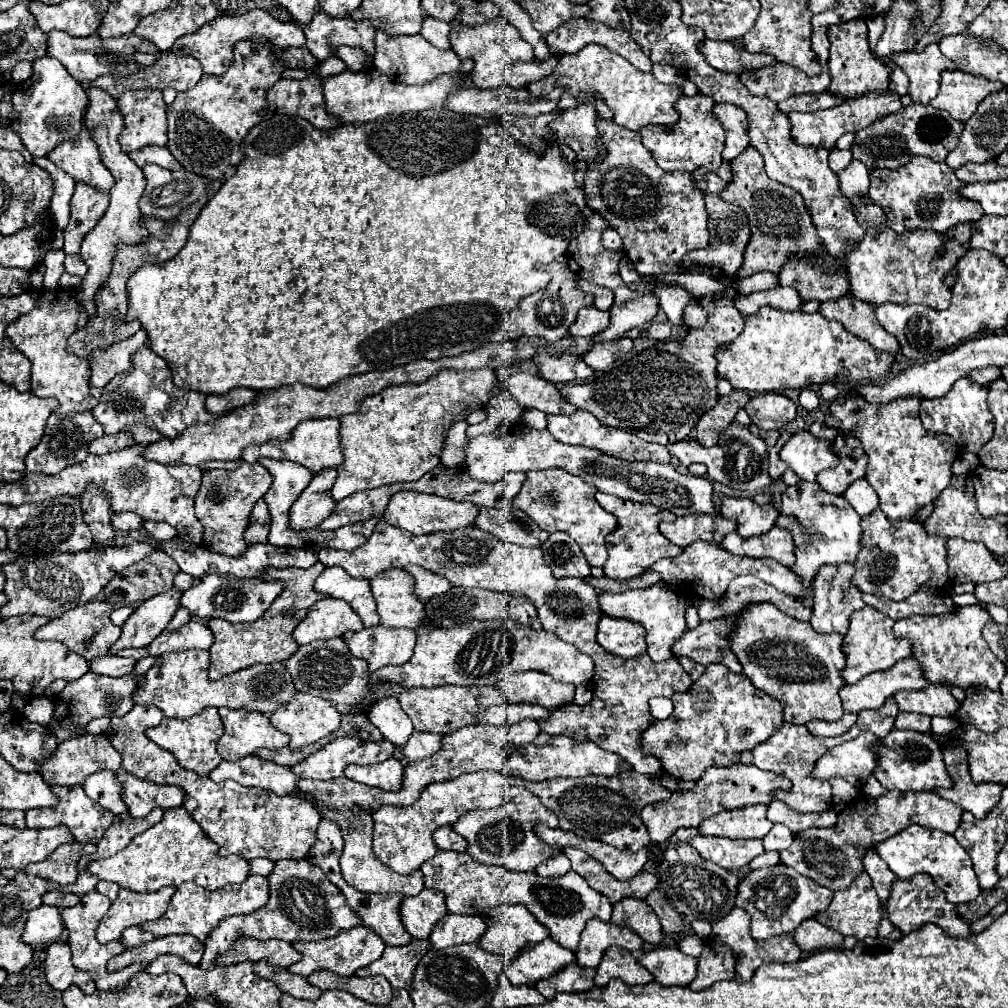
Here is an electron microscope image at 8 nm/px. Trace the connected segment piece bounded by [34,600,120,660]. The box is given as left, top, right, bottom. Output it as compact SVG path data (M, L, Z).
M92 600L88 604L82 604L78 608L68 610L64 616L60 616L60 618L52 620L50 624L38 628L34 638L36 640L60 640L72 652L80 654L86 660L106 656L110 652L110 646L120 638L120 626L110 622L110 612L112 612L112 606L108 602Z

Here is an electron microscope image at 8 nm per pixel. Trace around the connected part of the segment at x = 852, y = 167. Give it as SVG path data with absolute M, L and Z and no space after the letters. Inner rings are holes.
M852 160L840 174L840 190L842 194L850 200L856 202L864 196L868 196L868 186L870 186L870 170L860 164L860 160Z

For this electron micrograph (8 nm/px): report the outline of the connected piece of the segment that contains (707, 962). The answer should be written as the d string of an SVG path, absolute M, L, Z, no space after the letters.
M712 940L704 942L704 950L698 956L698 974L688 988L704 990L720 980L734 980L734 954L724 944Z

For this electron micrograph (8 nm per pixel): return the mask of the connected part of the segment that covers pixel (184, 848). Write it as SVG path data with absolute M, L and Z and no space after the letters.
M180 806L166 810L158 824L138 834L118 854L90 862L88 872L134 892L156 892L162 886L180 886L184 882L196 882L206 890L216 890L226 884L244 882L248 878L248 862L240 860L240 856L222 858L218 846L200 832L200 824Z

